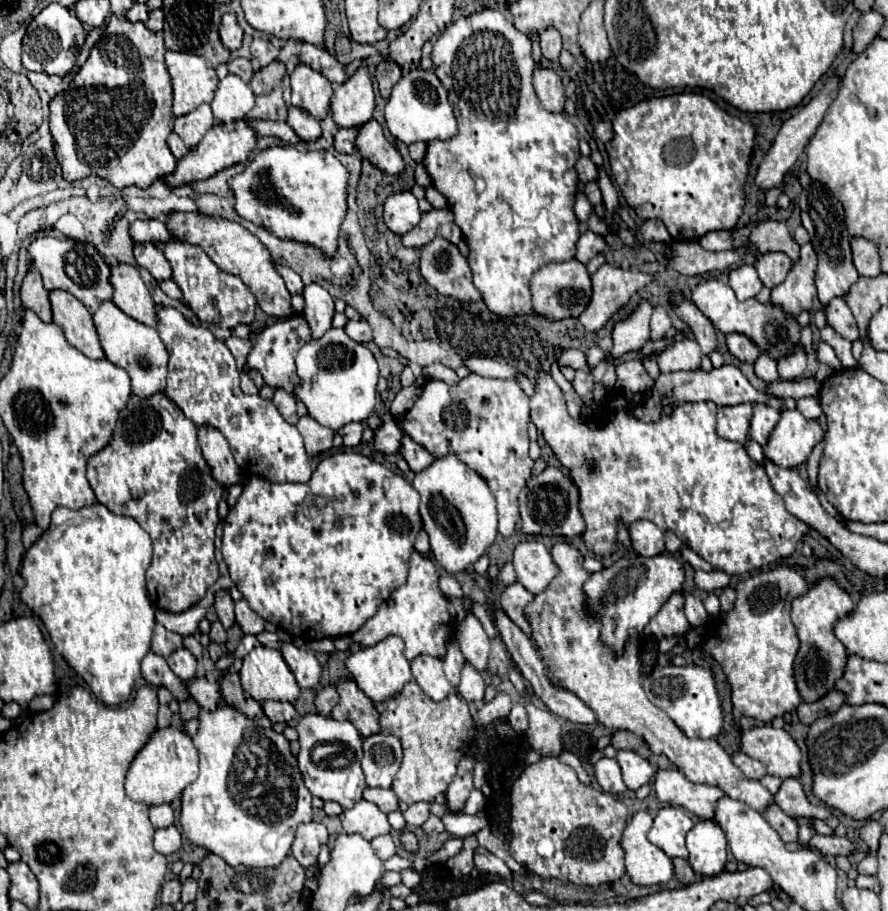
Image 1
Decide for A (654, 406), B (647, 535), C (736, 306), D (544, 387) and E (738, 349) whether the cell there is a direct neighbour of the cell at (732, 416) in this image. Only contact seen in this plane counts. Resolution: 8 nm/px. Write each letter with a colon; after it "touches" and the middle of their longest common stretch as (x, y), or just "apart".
A: touches (735, 404)
B: apart
C: apart
D: touches (722, 436)
E: apart

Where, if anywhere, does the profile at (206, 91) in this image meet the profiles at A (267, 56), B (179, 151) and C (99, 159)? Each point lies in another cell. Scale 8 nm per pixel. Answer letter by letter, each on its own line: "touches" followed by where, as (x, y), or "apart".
A: apart
B: apart
C: touches (171, 83)

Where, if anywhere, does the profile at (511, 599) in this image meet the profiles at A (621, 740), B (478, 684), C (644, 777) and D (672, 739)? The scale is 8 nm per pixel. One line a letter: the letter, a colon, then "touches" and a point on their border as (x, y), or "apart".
A: apart
B: apart
C: apart
D: touches (527, 617)

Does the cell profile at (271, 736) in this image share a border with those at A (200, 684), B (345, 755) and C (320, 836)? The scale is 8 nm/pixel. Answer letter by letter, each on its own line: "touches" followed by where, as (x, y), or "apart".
A: touches (210, 708)
B: touches (302, 778)
C: touches (295, 834)

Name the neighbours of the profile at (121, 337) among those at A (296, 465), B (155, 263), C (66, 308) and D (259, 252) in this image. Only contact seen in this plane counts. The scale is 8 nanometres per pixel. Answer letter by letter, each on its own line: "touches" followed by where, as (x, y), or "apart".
A: touches (168, 357)
B: apart
C: touches (94, 326)
D: apart

